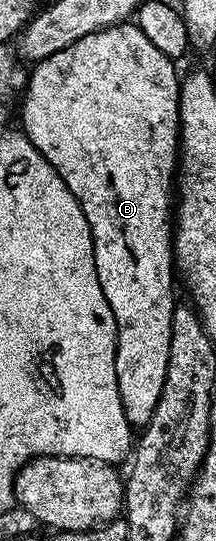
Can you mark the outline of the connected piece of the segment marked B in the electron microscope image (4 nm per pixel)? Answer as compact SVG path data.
M117 23L108 29L99 29L82 39L78 39L70 47L62 47L62 51L54 51L46 59L35 62L31 70L27 86L22 94L22 108L18 117L24 120L22 132L28 142L37 149L62 175L66 187L78 199L82 211L86 215L86 223L90 223L92 246L94 247L94 263L98 271L98 283L102 287L102 295L106 295L106 303L110 303L110 311L114 311L116 320L116 374L118 375L118 395L122 399L122 407L129 425L143 427L150 423L150 415L154 407L158 407L158 399L162 395L162 383L166 383L166 363L170 363L170 323L172 322L172 273L174 277L174 225L170 218L174 213L174 178L178 173L178 142L180 140L180 82L176 77L177 62L171 57L162 55L146 35L134 23Z

